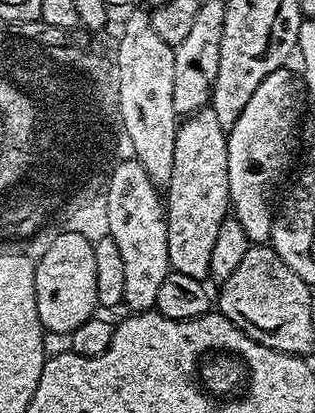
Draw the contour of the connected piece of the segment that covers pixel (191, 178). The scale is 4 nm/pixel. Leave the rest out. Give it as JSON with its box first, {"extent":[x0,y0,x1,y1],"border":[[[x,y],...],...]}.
{"extent":[167,107,230,281],"border":[[[212,107],[186,115],[177,125],[175,166],[167,185],[167,254],[174,272],[204,281],[209,276],[211,250],[219,226],[230,215],[227,178],[227,130],[219,126]]]}

